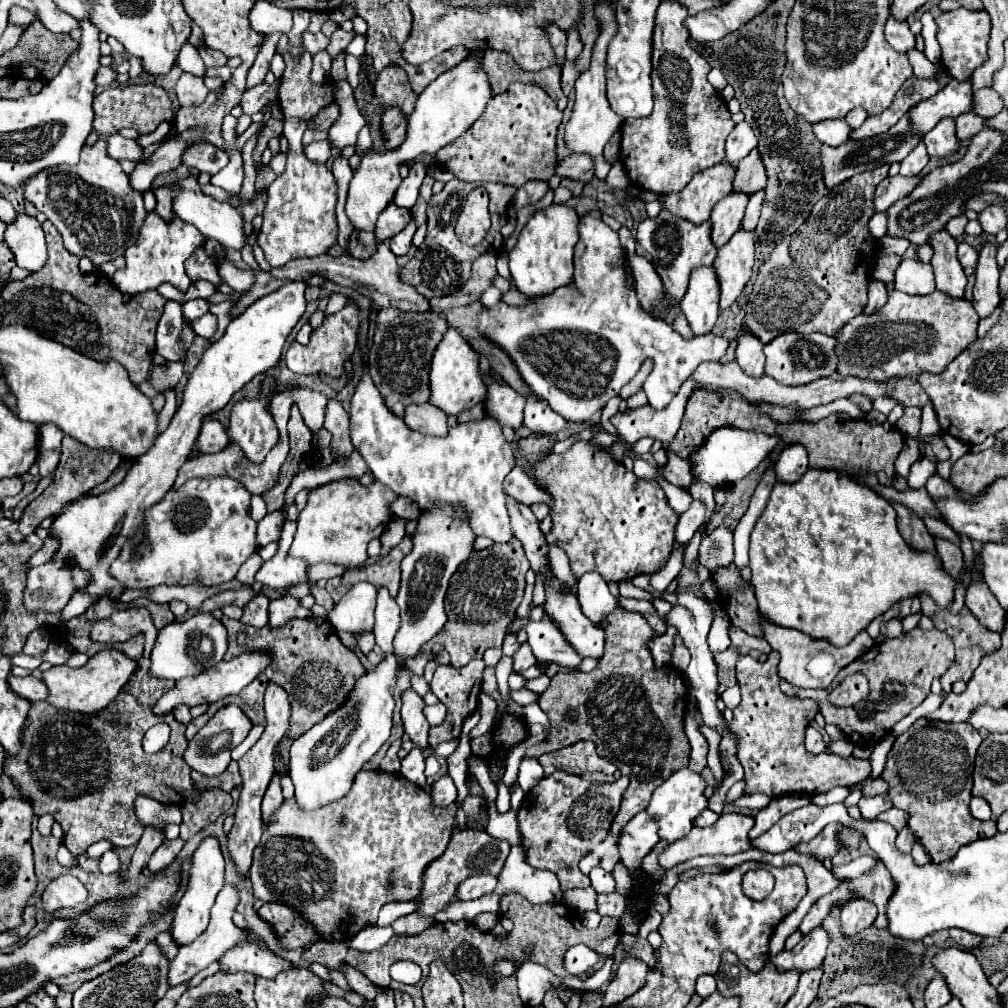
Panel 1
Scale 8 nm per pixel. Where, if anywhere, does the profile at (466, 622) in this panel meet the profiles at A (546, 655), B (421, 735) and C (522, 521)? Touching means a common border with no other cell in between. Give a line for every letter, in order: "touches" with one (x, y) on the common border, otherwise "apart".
A: touches (509, 624)
B: touches (401, 709)
C: touches (523, 549)

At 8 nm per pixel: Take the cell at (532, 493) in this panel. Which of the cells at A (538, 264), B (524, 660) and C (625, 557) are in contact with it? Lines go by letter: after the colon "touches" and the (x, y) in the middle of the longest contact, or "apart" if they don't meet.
A: apart
B: apart
C: touches (548, 493)

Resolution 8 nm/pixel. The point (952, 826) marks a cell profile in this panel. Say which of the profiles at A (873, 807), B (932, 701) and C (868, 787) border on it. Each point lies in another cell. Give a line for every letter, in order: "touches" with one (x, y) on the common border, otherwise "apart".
A: touches (890, 799)
B: touches (911, 725)
C: touches (886, 782)

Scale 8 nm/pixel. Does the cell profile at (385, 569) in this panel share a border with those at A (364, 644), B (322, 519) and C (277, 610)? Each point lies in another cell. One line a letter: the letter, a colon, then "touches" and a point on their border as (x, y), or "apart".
A: apart
B: touches (354, 568)
C: apart

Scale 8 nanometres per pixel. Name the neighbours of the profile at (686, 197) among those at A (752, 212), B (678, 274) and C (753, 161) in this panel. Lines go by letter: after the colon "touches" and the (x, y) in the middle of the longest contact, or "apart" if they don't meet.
A: apart
B: touches (684, 218)
C: touches (734, 178)

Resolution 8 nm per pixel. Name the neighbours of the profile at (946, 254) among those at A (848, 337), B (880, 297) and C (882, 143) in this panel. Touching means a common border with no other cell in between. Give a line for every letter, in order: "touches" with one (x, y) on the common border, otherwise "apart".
A: touches (948, 295)
B: apart
C: apart

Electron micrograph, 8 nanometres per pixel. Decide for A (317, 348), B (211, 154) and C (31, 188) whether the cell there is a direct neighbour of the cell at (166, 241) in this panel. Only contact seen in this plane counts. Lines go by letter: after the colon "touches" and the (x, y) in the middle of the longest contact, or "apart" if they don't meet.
A: apart
B: apart
C: touches (138, 233)

